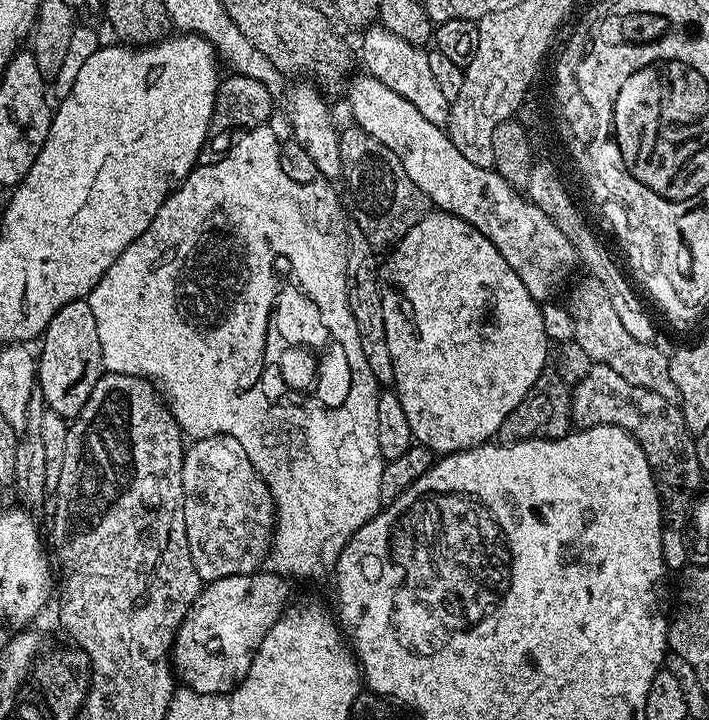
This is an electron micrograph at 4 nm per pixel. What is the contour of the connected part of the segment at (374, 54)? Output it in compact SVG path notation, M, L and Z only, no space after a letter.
M383 26L369 27L364 34L364 41L360 44L360 56L364 59L363 71L378 78L382 86L390 86L394 94L410 102L410 106L414 106L414 110L418 110L418 114L422 114L422 118L426 118L434 126L447 125L450 119L450 101L442 98L442 90L438 90L438 85L430 75L430 62L425 49L398 38L396 34L390 34L390 30Z

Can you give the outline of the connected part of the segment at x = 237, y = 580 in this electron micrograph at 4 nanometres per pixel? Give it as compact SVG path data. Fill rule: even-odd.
M271 570L205 583L172 639L170 663L179 683L194 692L219 696L243 682L262 638L289 607L288 584Z

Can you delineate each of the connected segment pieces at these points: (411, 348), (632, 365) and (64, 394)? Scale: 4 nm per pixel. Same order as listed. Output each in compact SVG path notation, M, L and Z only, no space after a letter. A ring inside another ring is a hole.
M439 210L429 211L421 218L418 226L414 226L387 253L388 261L381 263L378 276L382 281L380 301L382 302L382 322L386 328L386 346L390 348L390 358L394 366L394 391L402 402L402 410L406 410L406 422L410 422L412 439L421 448L433 454L464 452L468 448L476 448L479 444L489 443L499 433L502 422L506 422L506 414L528 397L530 386L546 371L544 364L548 360L550 341L536 301L522 286L522 278L510 270L507 262L500 259L495 246L482 233L469 226L465 220Z
M590 275L582 276L566 299L566 307L574 324L572 340L588 354L591 363L610 366L610 370L622 374L626 382L662 394L662 398L669 402L677 399L676 387L668 369L668 356L660 353L655 343L638 342L638 338L633 338L626 331L622 318L618 318L618 310L614 310L608 288L600 280Z
M87 299L75 300L54 318L50 318L48 328L42 337L40 352L38 348L38 387L44 395L47 411L56 412L65 418L75 418L86 406L94 386L100 380L104 363L102 362L102 346L98 346L98 325L94 323L94 310L90 310Z

